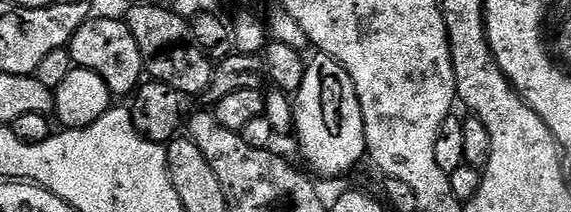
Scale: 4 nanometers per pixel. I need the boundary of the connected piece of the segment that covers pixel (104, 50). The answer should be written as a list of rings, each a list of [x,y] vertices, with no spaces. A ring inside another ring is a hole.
[[[90,18],[86,20],[71,38],[67,51],[71,54],[76,67],[86,68],[99,74],[99,78],[107,82],[109,91],[117,98],[132,97],[146,75],[145,63],[139,54],[139,42],[135,42],[135,34],[131,34],[128,23],[124,19],[96,20],[96,18]]]

